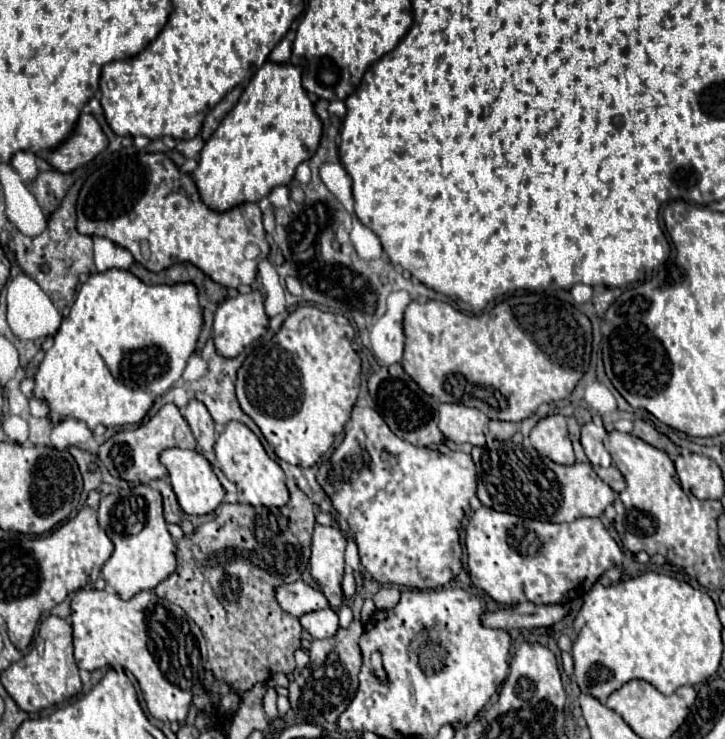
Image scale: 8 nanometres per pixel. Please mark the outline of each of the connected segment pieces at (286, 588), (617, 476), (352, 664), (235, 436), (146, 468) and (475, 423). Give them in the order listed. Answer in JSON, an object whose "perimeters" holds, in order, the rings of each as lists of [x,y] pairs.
{"perimeters":[[[[304,581],[280,585],[276,591],[276,599],[278,599],[280,607],[294,617],[302,617],[304,613],[330,607],[328,599],[322,595],[322,591],[306,585]]],[[[610,465],[608,469],[596,467],[596,473],[598,473],[598,477],[600,477],[604,483],[608,483],[616,493],[622,493],[622,491],[626,489],[626,481],[624,481],[622,473],[620,473],[614,465]]],[[[354,619],[348,629],[338,629],[334,637],[312,641],[308,651],[310,663],[296,675],[296,679],[288,687],[288,699],[294,715],[306,723],[334,723],[342,711],[350,705],[352,697],[358,691],[358,673],[362,667],[362,655],[358,647],[358,639],[362,635],[362,621]]],[[[240,421],[226,423],[224,433],[218,437],[218,441],[214,445],[214,451],[216,451],[216,459],[220,463],[222,473],[230,481],[234,481],[240,503],[250,503],[254,507],[258,507],[258,505],[284,507],[288,503],[290,493],[284,483],[284,471],[280,469],[280,465],[276,461],[272,461],[268,457],[260,439],[244,423],[240,423]]],[[[174,403],[164,405],[154,417],[150,417],[146,423],[142,423],[138,429],[132,431],[120,431],[114,437],[110,437],[98,451],[100,461],[110,471],[112,477],[120,477],[124,481],[134,483],[148,483],[152,479],[166,479],[168,469],[160,463],[160,453],[170,447],[182,447],[182,449],[194,449],[196,439],[186,423],[186,419],[180,415],[178,407]]],[[[442,403],[440,405],[440,431],[446,439],[454,443],[470,443],[484,445],[484,431],[490,419],[482,415],[482,411],[458,403]]]]}

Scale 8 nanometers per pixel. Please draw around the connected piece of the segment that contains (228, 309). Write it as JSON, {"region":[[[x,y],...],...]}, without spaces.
{"region":[[[252,291],[248,295],[238,295],[232,299],[226,299],[218,305],[214,313],[214,347],[216,353],[222,357],[236,357],[240,355],[250,343],[260,339],[268,331],[268,317],[264,313],[262,295],[258,291]]]}

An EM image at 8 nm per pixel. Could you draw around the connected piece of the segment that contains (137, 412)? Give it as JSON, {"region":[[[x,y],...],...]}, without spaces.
{"region":[[[110,269],[94,273],[80,287],[68,317],[64,317],[54,335],[52,349],[46,351],[34,377],[34,397],[48,403],[52,423],[66,417],[84,421],[90,429],[96,425],[134,425],[152,407],[154,399],[166,393],[180,377],[188,357],[196,349],[202,329],[202,309],[198,305],[198,291],[192,283],[178,285],[146,285],[130,271]]]}

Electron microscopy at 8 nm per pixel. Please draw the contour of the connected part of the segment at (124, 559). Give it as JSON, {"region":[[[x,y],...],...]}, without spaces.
{"region":[[[128,485],[128,489],[118,489],[106,497],[102,497],[98,507],[98,523],[114,543],[114,553],[102,567],[102,575],[106,583],[124,599],[132,599],[136,593],[144,589],[156,589],[168,575],[176,571],[176,545],[172,535],[166,529],[166,521],[162,517],[162,495],[150,485]]]}

